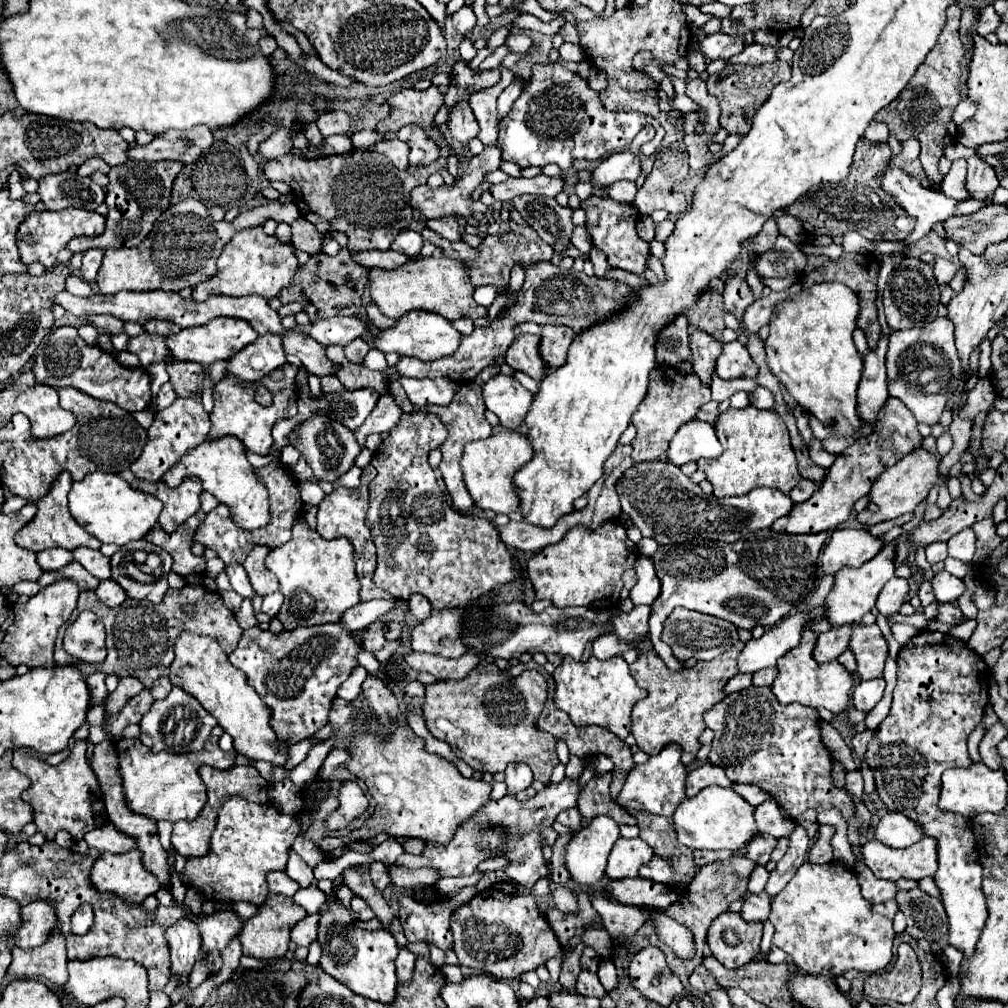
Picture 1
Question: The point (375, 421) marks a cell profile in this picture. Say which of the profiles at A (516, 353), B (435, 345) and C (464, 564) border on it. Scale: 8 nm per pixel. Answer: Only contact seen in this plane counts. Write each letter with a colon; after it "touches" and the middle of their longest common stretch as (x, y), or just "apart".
A: apart
B: apart
C: touches (396, 423)

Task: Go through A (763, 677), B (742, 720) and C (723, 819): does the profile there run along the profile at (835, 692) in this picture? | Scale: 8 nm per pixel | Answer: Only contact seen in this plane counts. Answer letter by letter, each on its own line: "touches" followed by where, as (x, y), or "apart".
A: touches (776, 676)
B: touches (791, 702)
C: apart

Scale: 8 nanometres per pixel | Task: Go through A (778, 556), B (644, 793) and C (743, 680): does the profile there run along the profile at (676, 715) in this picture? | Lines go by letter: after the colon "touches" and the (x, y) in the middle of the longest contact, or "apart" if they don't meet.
A: touches (666, 663)
B: touches (681, 752)
C: touches (727, 682)

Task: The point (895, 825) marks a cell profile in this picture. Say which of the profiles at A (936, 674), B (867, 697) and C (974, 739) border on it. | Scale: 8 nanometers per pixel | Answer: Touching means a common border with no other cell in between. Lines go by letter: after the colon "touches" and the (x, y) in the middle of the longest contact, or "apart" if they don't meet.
A: touches (908, 818)
B: apart
C: apart

